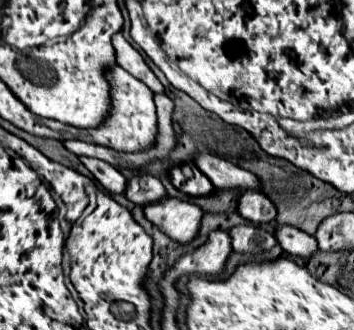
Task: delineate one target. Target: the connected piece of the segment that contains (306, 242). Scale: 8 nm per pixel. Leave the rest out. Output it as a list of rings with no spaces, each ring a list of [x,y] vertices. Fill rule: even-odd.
[[[277,226],[275,228],[275,238],[279,242],[279,246],[293,256],[311,256],[317,250],[317,242],[313,236],[303,234],[301,230],[297,230],[295,226]]]

